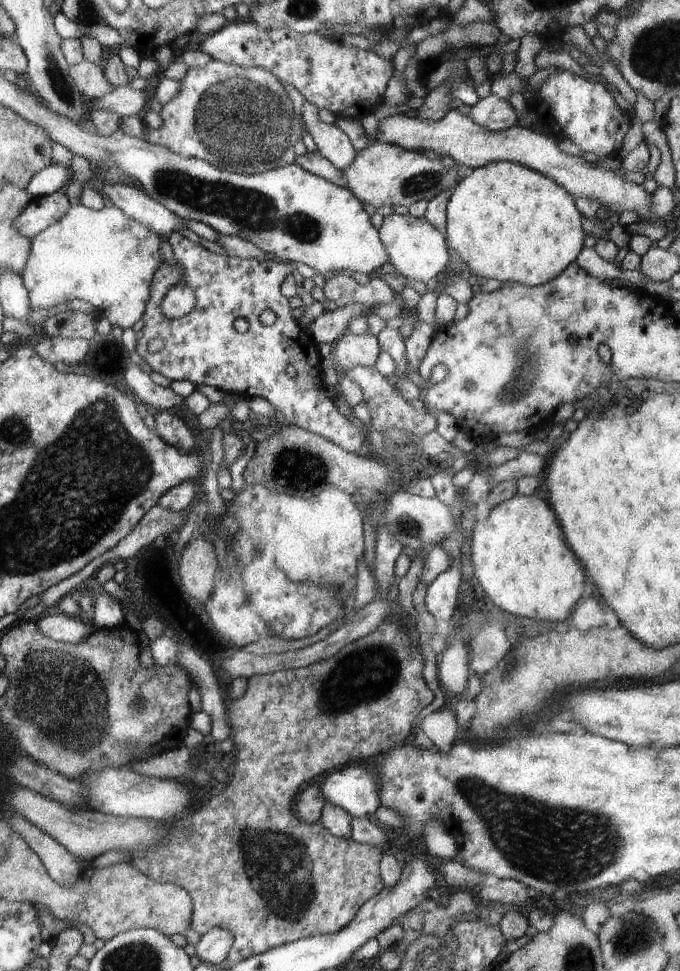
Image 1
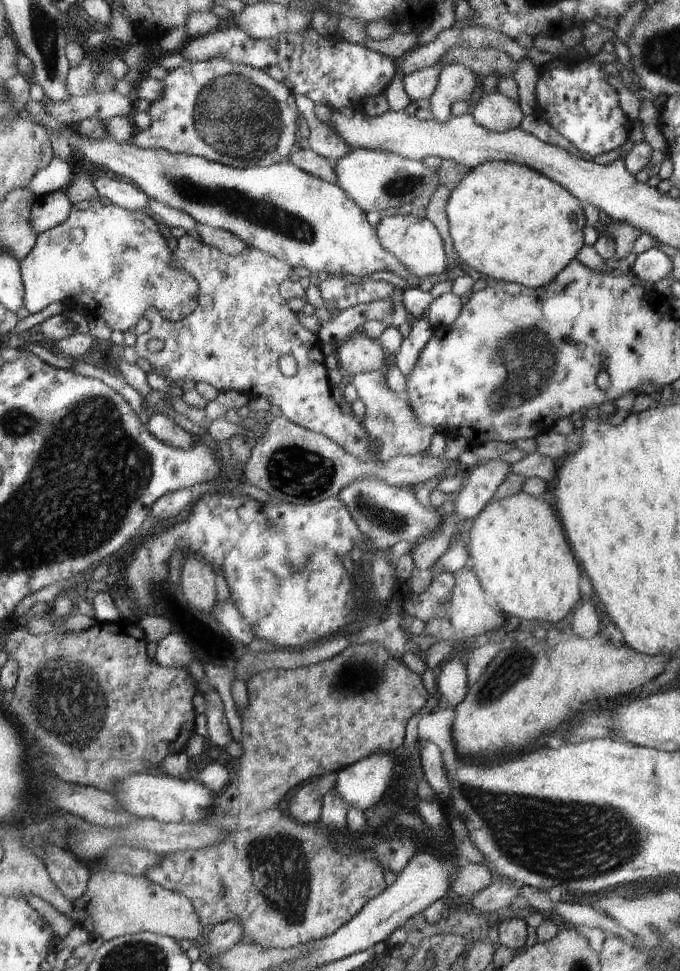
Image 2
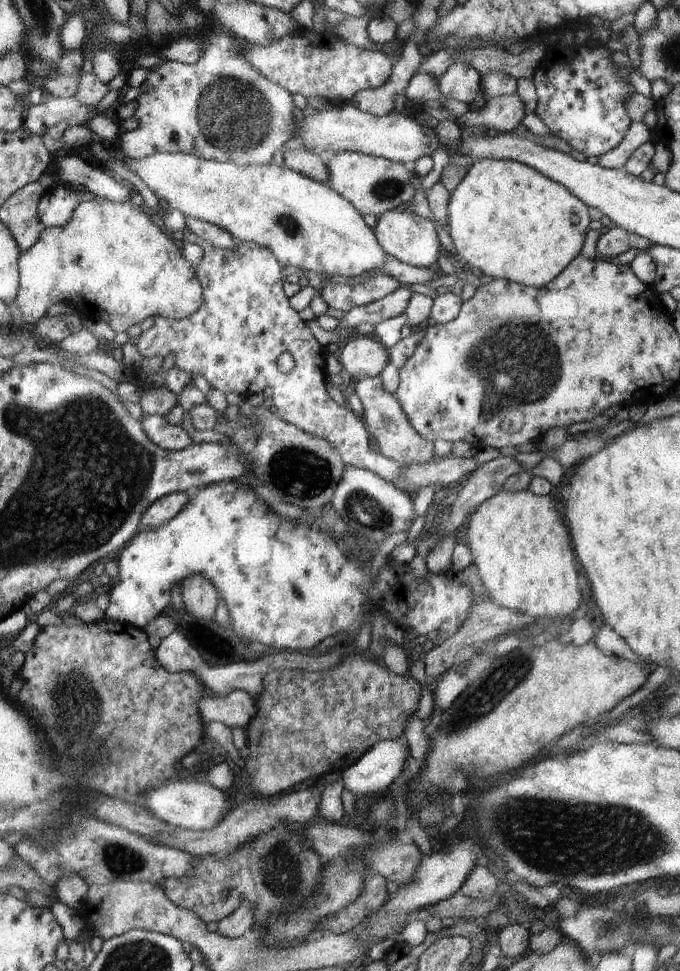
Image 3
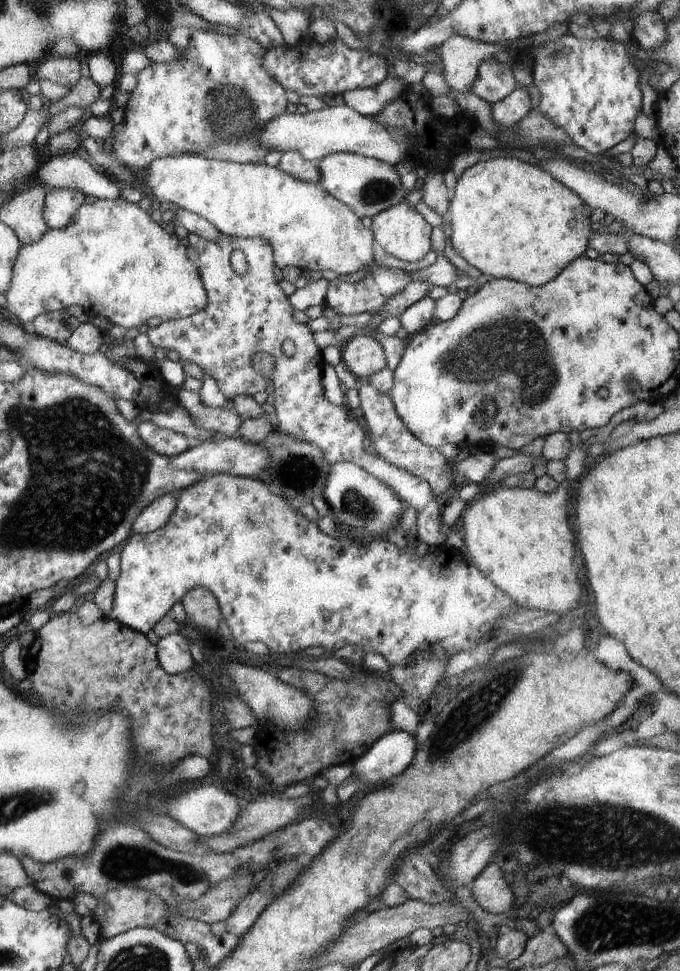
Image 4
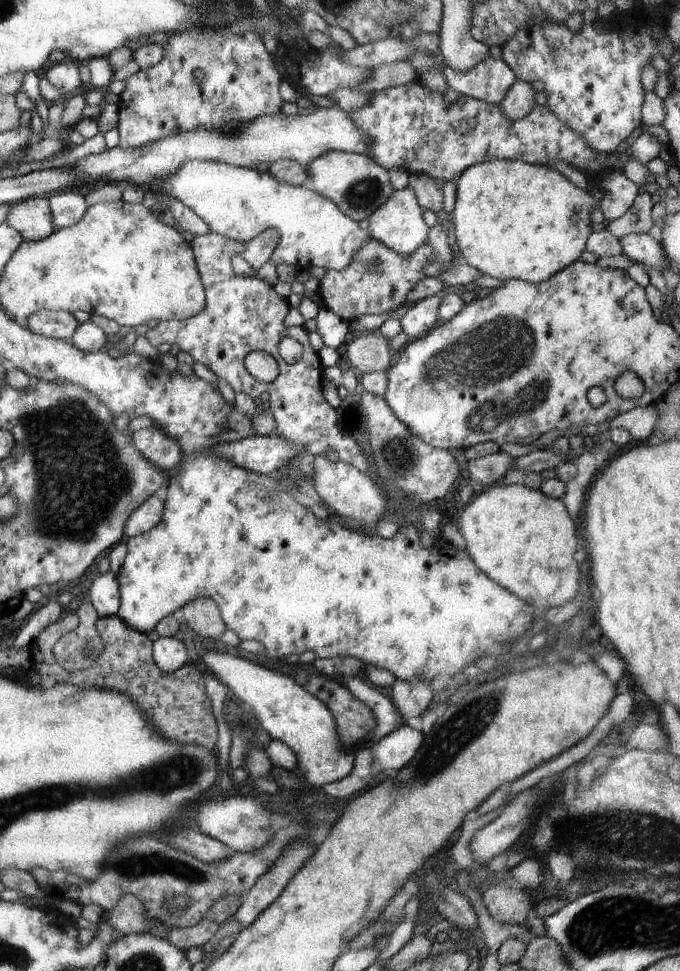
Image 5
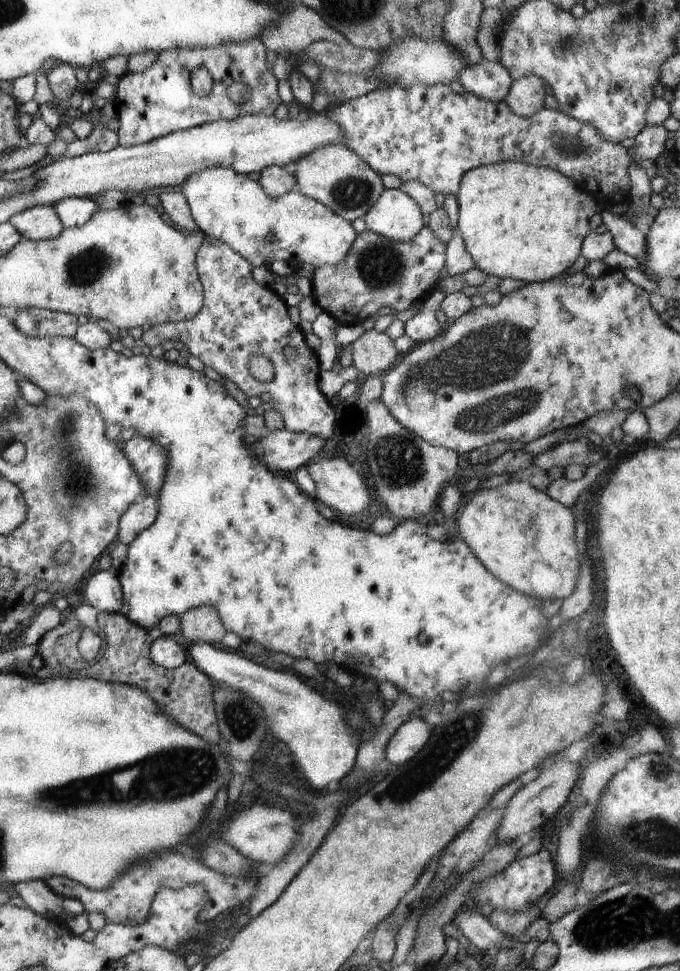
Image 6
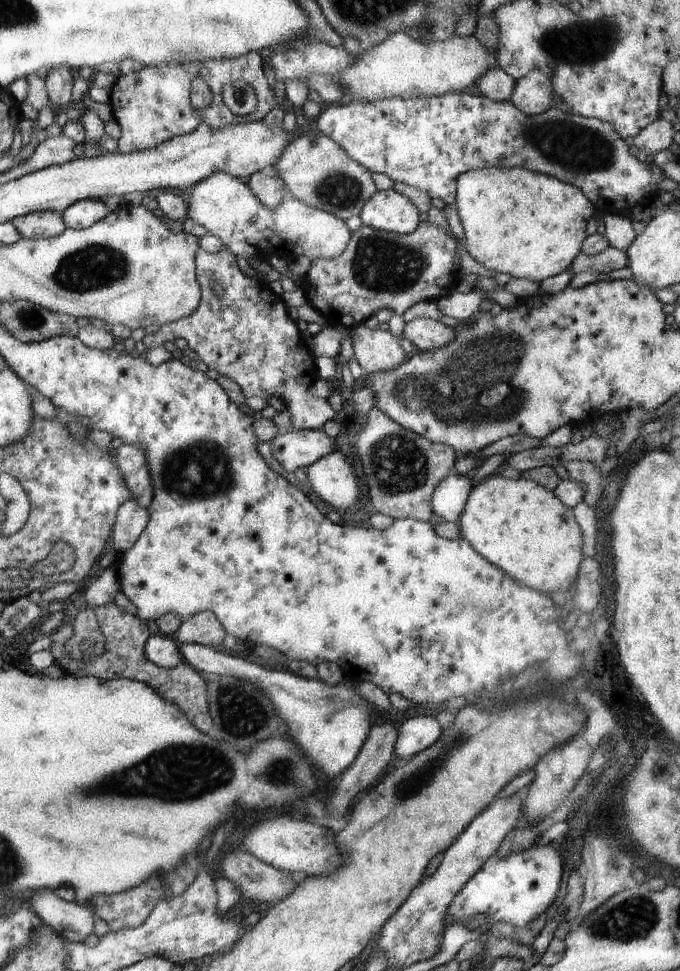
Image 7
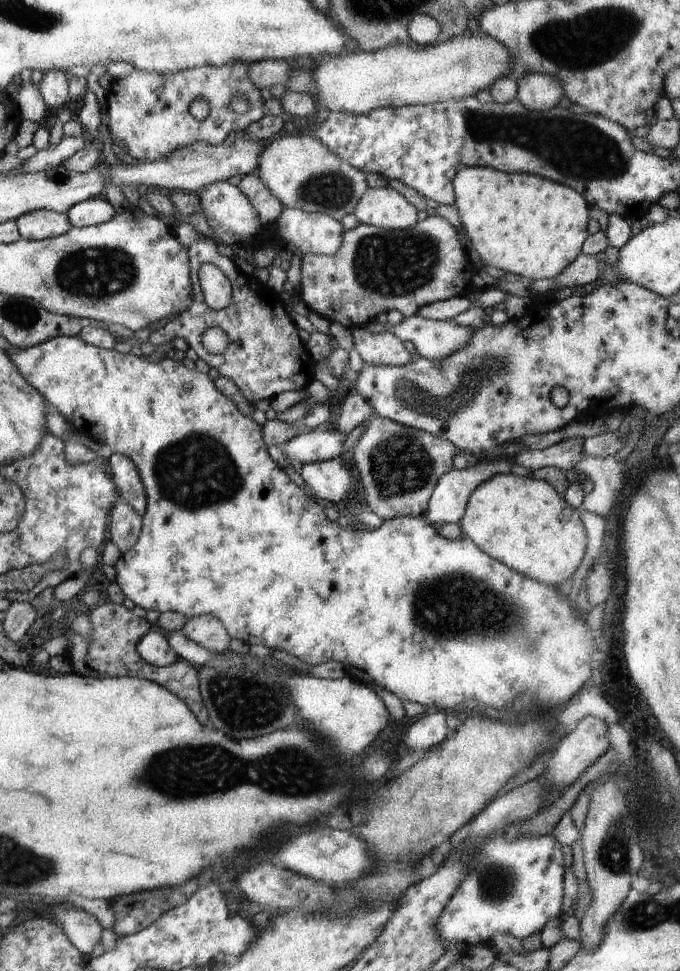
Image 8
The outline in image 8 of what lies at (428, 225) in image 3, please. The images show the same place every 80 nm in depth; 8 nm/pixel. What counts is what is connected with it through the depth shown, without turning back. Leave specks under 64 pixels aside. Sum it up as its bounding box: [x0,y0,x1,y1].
[353,186,418,231]

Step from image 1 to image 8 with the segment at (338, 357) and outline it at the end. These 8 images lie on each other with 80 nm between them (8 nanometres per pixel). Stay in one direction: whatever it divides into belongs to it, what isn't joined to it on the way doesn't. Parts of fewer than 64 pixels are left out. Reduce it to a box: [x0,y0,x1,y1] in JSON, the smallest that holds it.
[351,327,413,366]

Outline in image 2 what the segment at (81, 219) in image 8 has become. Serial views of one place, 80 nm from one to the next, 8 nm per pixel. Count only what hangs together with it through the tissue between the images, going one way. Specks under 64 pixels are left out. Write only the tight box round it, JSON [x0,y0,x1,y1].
[29,189,72,234]

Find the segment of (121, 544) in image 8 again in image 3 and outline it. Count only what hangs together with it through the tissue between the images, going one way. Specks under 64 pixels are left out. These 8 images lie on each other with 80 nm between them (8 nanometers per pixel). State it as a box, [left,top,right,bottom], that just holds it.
[141,493,188,529]

